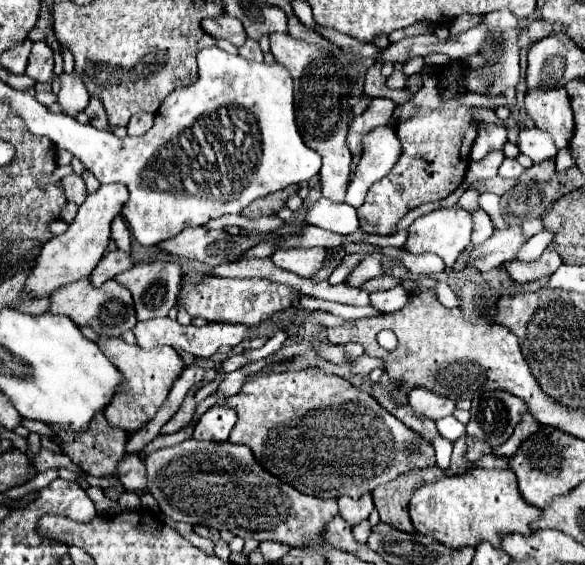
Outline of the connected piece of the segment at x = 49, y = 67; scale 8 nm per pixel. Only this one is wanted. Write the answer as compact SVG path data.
M33 42L25 74L35 82L51 82L53 78L53 50L45 42Z

